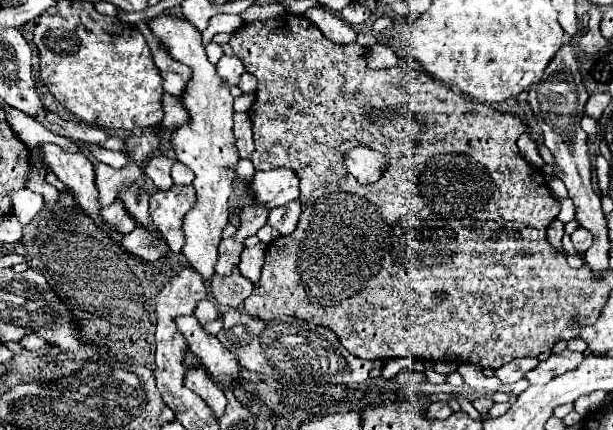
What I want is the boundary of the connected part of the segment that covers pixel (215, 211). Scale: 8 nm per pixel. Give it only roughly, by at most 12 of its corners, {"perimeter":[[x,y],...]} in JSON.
{"perimeter":[[172,16],[150,30],[192,68],[174,130],[176,160],[196,176],[182,254],[214,276],[240,160],[234,98],[200,32]]}

